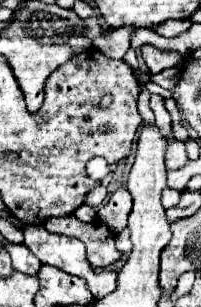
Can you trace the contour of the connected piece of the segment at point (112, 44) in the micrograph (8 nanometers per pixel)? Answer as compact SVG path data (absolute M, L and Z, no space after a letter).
M118 28L112 32L112 36L100 36L94 40L94 48L108 54L110 58L124 58L126 50L130 48L130 32L134 28Z

